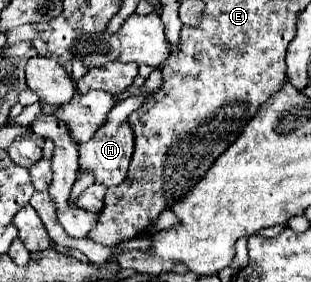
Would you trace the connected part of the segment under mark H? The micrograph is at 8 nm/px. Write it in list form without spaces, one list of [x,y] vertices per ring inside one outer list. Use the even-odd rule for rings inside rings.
[[[141,93],[137,97],[127,97],[127,99],[119,101],[109,111],[109,117],[105,119],[105,125],[101,125],[101,129],[97,129],[97,133],[87,143],[79,145],[79,165],[81,165],[83,171],[95,173],[97,183],[101,183],[105,187],[113,187],[113,185],[119,185],[119,183],[125,181],[127,167],[129,167],[131,155],[133,155],[133,143],[135,143],[135,135],[133,135],[133,129],[129,127],[127,117],[143,105],[147,95],[151,95],[151,93]]]

